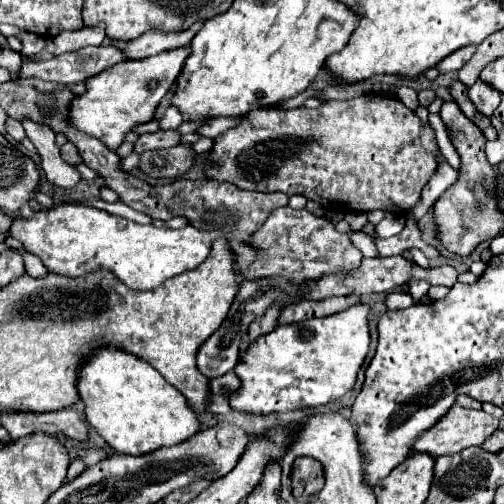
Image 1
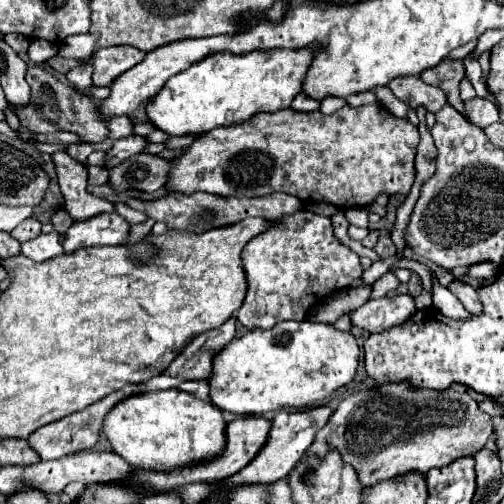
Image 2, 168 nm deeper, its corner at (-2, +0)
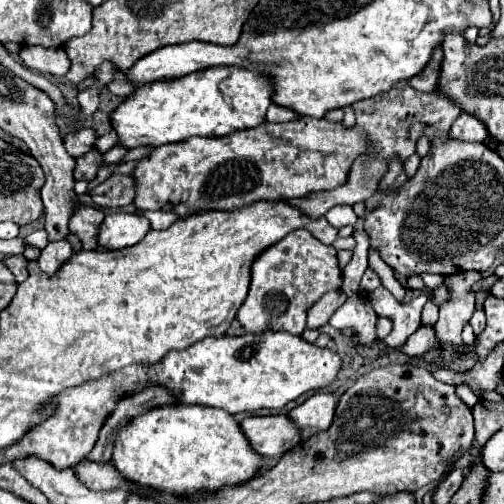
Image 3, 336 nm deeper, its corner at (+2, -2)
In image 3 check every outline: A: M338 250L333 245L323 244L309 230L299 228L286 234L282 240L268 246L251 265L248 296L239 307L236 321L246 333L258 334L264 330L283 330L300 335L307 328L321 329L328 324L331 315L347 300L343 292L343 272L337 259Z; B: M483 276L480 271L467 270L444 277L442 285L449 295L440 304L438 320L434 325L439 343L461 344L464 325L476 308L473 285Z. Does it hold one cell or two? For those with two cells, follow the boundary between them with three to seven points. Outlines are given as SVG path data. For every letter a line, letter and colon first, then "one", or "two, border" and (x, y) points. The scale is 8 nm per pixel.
A: two, border (341, 289), (327, 291), (306, 312), (306, 326)
B: one

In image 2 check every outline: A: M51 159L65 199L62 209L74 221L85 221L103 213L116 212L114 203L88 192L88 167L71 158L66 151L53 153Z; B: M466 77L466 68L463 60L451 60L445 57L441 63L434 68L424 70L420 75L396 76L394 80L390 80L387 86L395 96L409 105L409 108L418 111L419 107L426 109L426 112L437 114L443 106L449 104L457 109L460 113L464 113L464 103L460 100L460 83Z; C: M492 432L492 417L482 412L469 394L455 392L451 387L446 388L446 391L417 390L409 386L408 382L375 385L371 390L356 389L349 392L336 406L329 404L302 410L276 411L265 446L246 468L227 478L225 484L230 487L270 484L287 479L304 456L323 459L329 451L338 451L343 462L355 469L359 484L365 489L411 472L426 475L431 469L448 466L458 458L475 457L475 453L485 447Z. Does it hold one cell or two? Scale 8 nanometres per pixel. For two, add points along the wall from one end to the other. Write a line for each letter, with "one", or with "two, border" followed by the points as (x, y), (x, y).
A: one
B: two, border (420, 75), (426, 83), (438, 87), (447, 97), (449, 103)
C: two, border (334, 406), (332, 414), (326, 424), (312, 439), (305, 455)

